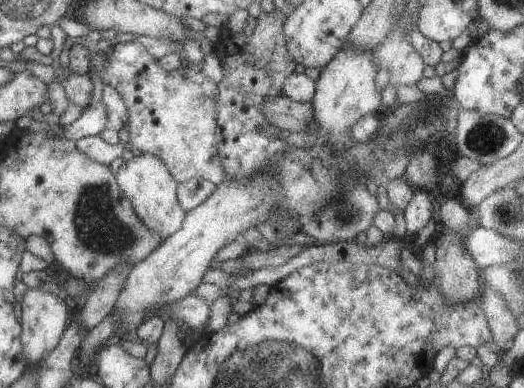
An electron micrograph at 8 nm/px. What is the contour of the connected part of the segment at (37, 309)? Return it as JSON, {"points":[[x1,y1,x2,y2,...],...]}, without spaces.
{"points":[[40,288,26,289,23,297,20,301,21,304,21,320,20,320,20,341,21,348,23,348,23,354,25,354,25,371,29,372,31,368,35,368,43,356,47,356,47,352,51,352,65,327,67,326,67,317,69,316,69,310,63,303,63,300,59,300,57,296,49,294,49,292,43,292]]}

